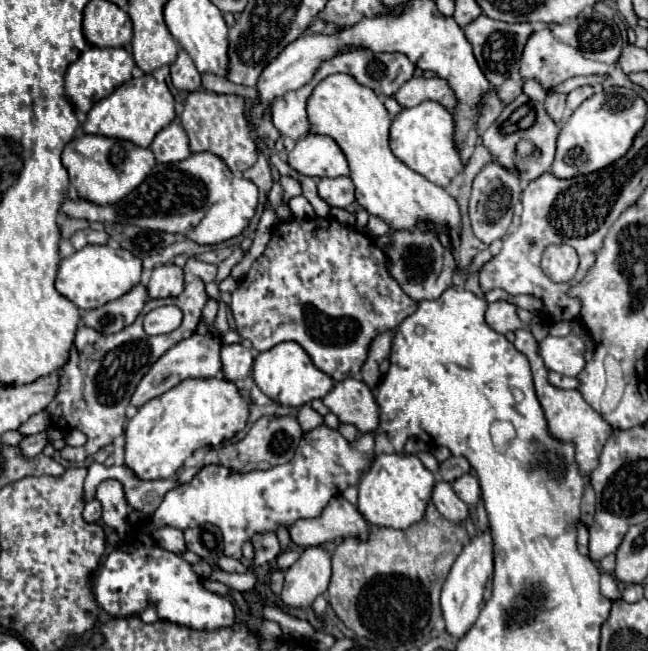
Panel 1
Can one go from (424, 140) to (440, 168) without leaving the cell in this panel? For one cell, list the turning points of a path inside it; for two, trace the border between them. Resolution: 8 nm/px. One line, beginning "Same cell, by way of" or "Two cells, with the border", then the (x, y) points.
Same cell, by way of (429, 145)

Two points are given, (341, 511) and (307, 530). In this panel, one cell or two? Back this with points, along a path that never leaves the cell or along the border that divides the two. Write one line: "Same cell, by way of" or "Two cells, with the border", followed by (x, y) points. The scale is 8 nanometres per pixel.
Same cell, by way of (326, 530)

